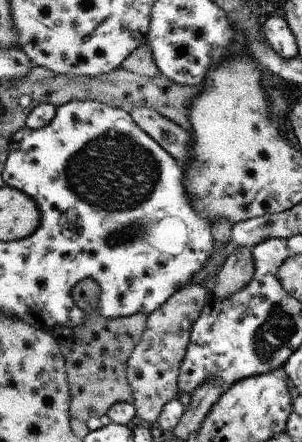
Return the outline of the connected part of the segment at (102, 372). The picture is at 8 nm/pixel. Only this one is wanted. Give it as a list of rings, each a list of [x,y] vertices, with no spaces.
[[[92,279],[78,282],[72,292],[72,308],[82,317],[74,327],[56,324],[50,329],[54,340],[58,342],[67,370],[70,390],[69,418],[87,422],[89,418],[104,416],[116,403],[133,404],[134,398],[130,385],[127,384],[127,362],[132,350],[138,344],[147,314],[133,314],[124,318],[104,318],[98,312],[100,286]]]

